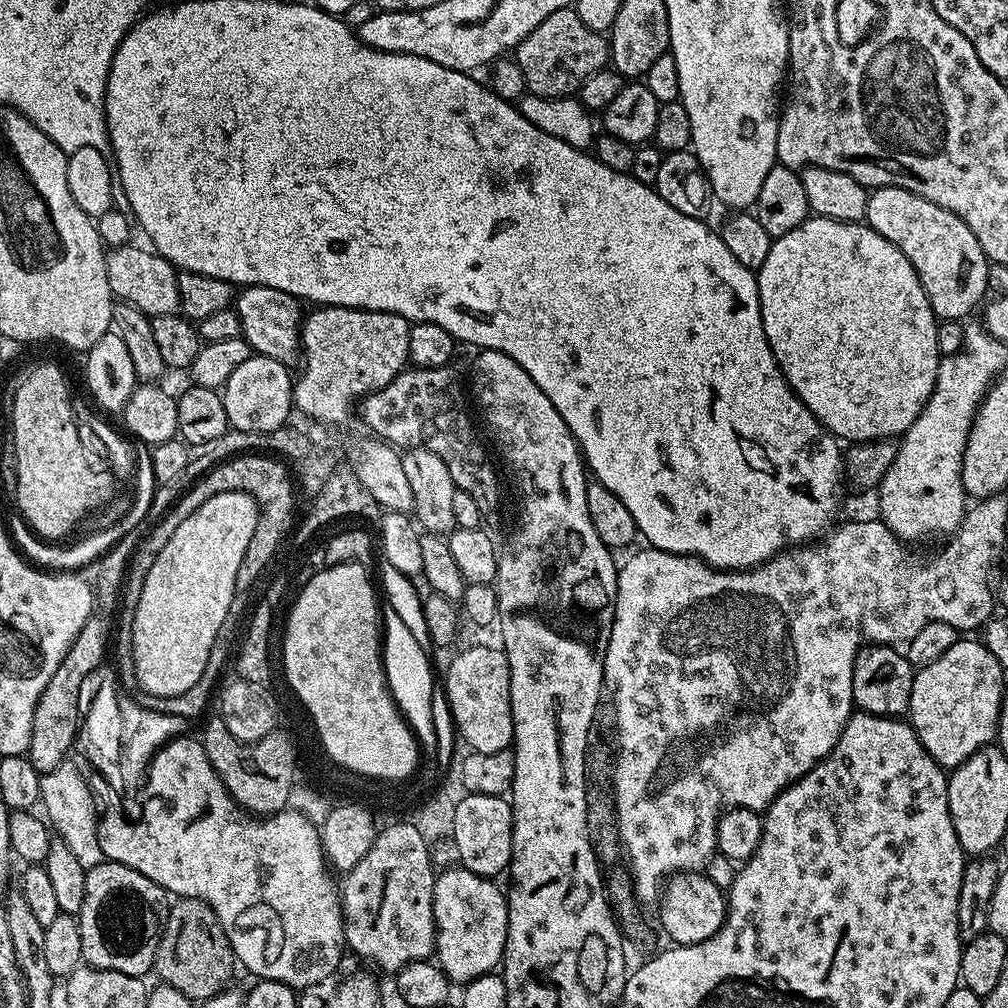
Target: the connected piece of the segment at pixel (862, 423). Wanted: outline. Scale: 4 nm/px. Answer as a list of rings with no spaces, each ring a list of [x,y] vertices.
[[[813,215],[794,230],[790,230],[790,234],[773,239],[770,254],[766,254],[766,262],[762,262],[755,277],[760,295],[760,313],[766,330],[766,342],[770,342],[770,350],[782,374],[788,379],[788,384],[796,391],[796,397],[803,402],[806,410],[810,410],[810,414],[818,418],[818,422],[827,432],[831,432],[833,436],[844,442],[902,437],[926,406],[934,390],[935,379],[938,378],[941,360],[936,333],[938,321],[922,290],[922,282],[914,266],[910,266],[906,254],[902,254],[898,246],[886,242],[886,238],[882,238],[882,234],[878,234],[873,228],[869,228],[867,223],[847,224],[841,220]]]

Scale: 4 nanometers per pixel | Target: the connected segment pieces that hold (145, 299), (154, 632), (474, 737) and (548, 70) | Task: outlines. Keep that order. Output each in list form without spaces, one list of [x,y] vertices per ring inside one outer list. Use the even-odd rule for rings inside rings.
[[[129,242],[106,252],[106,278],[117,301],[132,304],[148,317],[162,314],[177,314],[180,306],[178,294],[178,270],[165,256],[151,247],[139,248],[136,242]]]
[[[245,492],[214,494],[210,502],[202,502],[174,534],[164,541],[158,558],[142,582],[142,594],[132,619],[132,657],[134,680],[137,680],[149,696],[177,696],[188,692],[206,670],[215,639],[222,630],[227,612],[234,606],[236,584],[240,580],[242,558],[246,558],[246,546],[254,538],[258,526],[260,508],[256,499]]]
[[[476,644],[462,649],[448,664],[444,688],[448,691],[452,720],[471,751],[494,754],[513,747],[510,666],[503,647]]]
[[[569,6],[562,10],[554,10],[546,22],[542,22],[530,33],[522,43],[514,50],[514,59],[522,70],[522,74],[528,83],[528,92],[534,96],[570,96],[577,90],[588,84],[590,74],[600,72],[603,64],[607,65],[610,60],[610,44],[605,33],[590,30],[585,26],[582,18],[578,18],[575,7]]]

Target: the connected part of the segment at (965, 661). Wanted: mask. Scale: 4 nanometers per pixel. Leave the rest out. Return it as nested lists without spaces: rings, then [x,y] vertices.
[[[976,638],[957,639],[956,644],[950,646],[950,650],[942,654],[942,658],[938,658],[938,662],[930,662],[925,668],[919,669],[912,678],[907,715],[924,749],[945,770],[956,768],[962,762],[966,762],[970,754],[974,754],[980,748],[989,747],[996,740],[996,727],[1000,721],[1000,703],[1006,694],[1004,688],[1006,671],[1003,666],[984,642],[972,639]]]

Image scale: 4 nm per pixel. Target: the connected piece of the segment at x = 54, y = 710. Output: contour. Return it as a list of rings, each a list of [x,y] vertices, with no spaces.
[[[91,618],[75,636],[70,650],[66,652],[50,682],[46,684],[46,690],[42,692],[38,706],[35,707],[30,746],[26,753],[28,760],[39,774],[44,775],[60,766],[64,759],[69,757],[70,748],[72,750],[75,747],[82,720],[80,688],[86,676],[103,665],[105,650],[106,630],[98,618]]]

